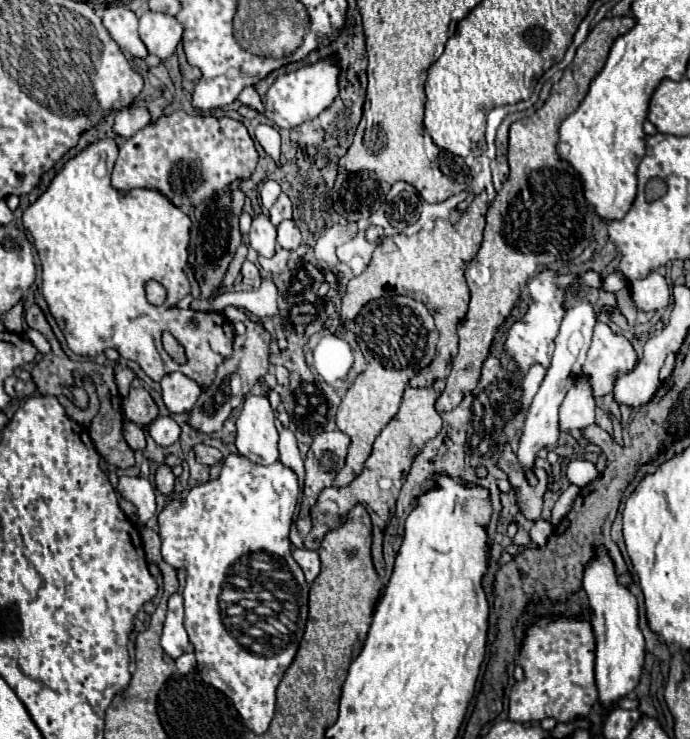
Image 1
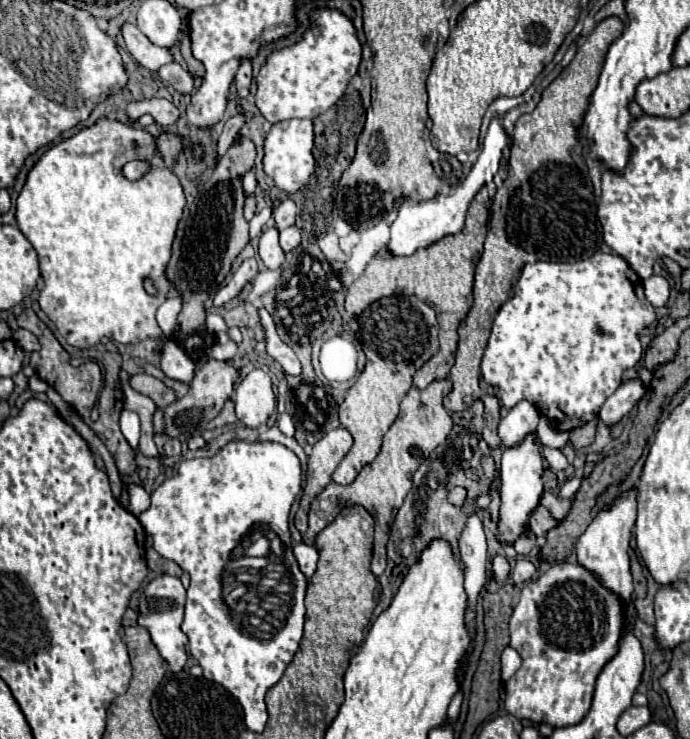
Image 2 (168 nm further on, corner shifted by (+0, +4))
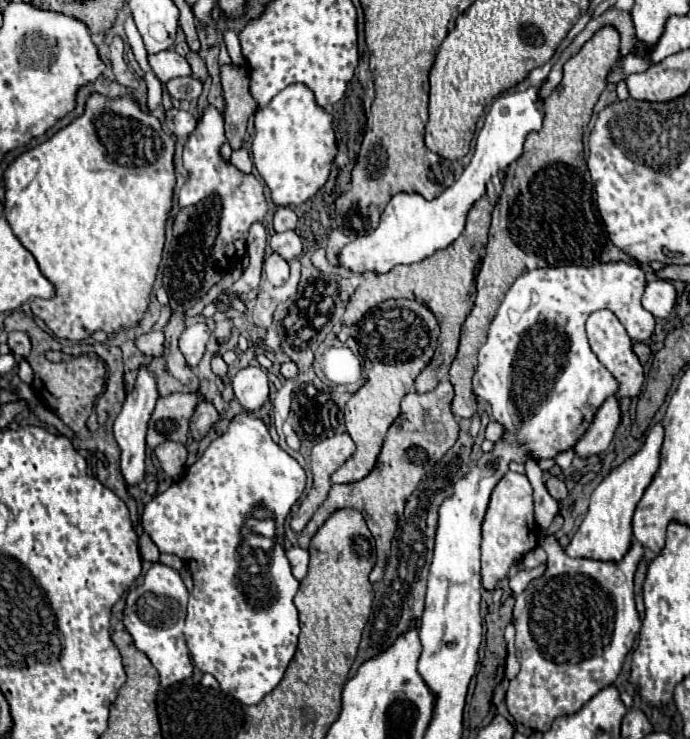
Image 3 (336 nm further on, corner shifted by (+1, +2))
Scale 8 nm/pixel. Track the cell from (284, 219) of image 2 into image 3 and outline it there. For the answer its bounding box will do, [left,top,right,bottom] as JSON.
[273,208,297,232]

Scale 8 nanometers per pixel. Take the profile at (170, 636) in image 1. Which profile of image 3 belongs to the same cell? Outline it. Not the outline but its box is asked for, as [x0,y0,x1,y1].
[123,562,193,686]

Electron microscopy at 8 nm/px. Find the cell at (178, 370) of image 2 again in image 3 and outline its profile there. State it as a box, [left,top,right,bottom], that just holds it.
[135,332,165,356]

